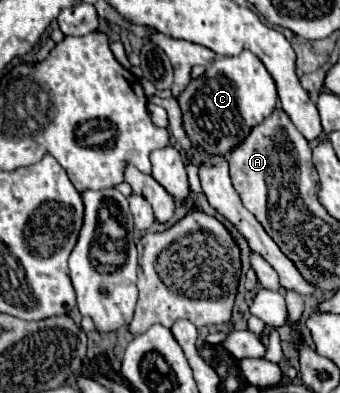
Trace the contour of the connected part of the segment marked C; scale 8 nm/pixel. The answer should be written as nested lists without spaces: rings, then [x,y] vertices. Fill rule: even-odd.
[[[241,52],[237,56],[229,56],[229,58],[217,58],[203,76],[191,80],[187,84],[187,88],[175,98],[181,114],[183,114],[183,128],[191,140],[193,146],[197,146],[199,150],[207,152],[207,154],[215,154],[215,156],[223,156],[227,158],[247,136],[249,132],[261,124],[267,116],[271,116],[271,112],[277,108],[277,88],[273,84],[273,78],[269,76],[267,68],[261,64],[261,60],[257,60],[257,56],[253,56],[253,52]]]

